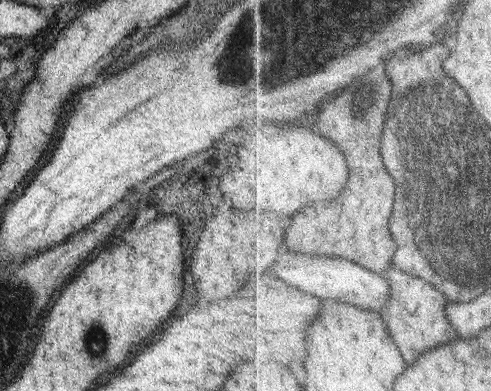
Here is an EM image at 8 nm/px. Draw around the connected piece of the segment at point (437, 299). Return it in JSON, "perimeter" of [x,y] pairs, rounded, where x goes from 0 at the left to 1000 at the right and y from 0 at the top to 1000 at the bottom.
{"perimeter":[[[809,680],[784,701],[800,734],[800,757],[792,762],[792,783],[780,795],[784,824],[792,829],[792,844],[813,880],[817,900],[825,898],[825,913],[833,928],[845,928],[870,898],[886,887],[906,882],[937,864],[935,844],[923,834],[912,777],[919,775],[906,747],[898,747],[886,726],[862,711],[837,703]]]}

